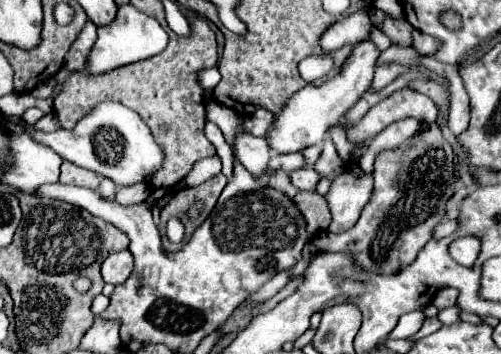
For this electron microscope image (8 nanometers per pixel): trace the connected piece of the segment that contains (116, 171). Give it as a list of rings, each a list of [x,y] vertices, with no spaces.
[[[101,102],[89,114],[85,114],[73,130],[43,132],[27,124],[31,138],[43,146],[49,146],[63,160],[69,160],[81,168],[93,170],[101,176],[111,178],[115,184],[149,182],[153,170],[161,166],[161,150],[153,142],[153,136],[137,112],[117,102]]]

